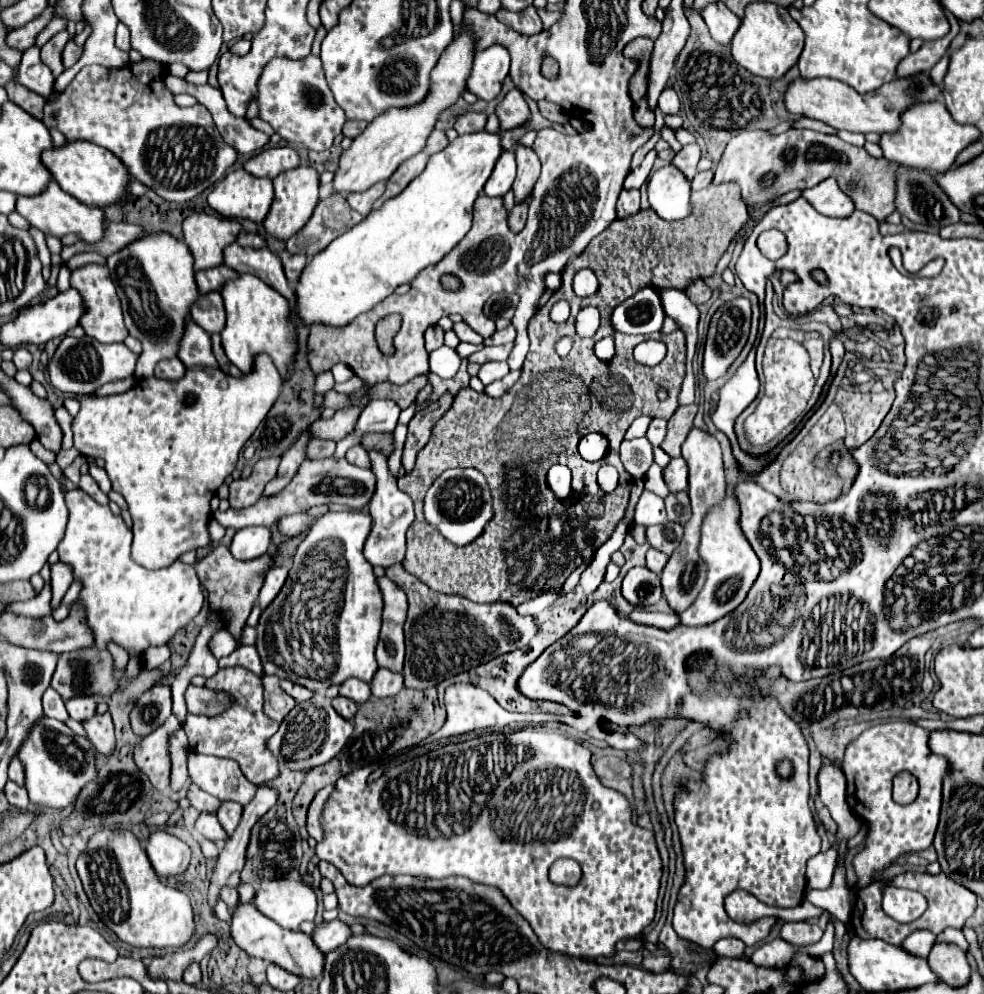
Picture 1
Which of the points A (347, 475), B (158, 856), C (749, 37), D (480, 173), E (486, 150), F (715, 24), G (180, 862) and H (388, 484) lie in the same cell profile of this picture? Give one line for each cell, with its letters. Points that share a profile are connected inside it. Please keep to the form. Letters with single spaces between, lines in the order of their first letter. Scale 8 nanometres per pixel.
A
B G
C
D E
F
H

